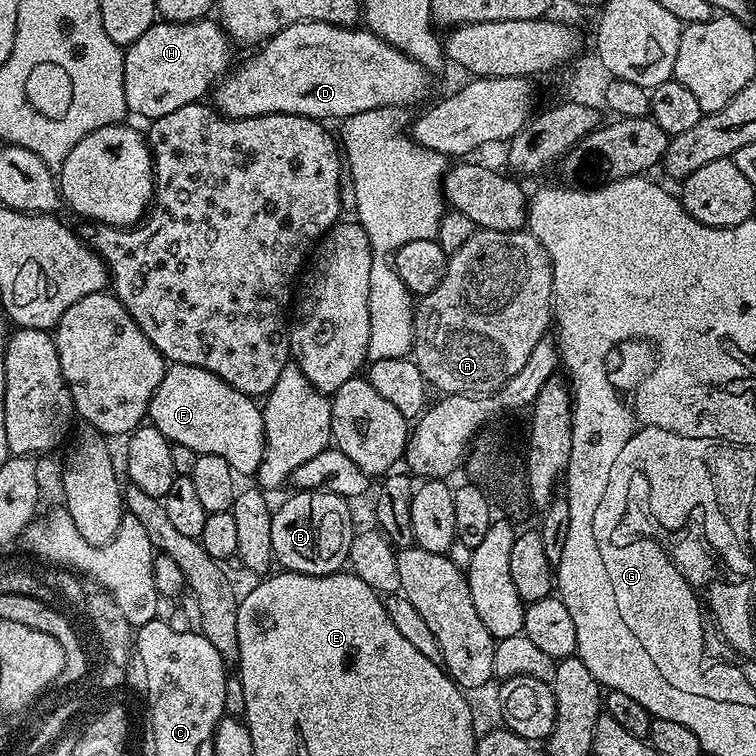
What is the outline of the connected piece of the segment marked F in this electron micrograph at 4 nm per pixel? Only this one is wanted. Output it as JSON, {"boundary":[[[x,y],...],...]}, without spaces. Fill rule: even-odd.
{"boundary":[[[169,363],[164,369],[162,382],[158,382],[158,390],[154,390],[148,403],[147,419],[151,427],[157,428],[173,444],[190,446],[190,450],[202,456],[214,454],[218,458],[226,458],[232,471],[241,477],[251,477],[264,461],[264,414],[261,405],[253,397],[242,394],[234,390],[234,386],[222,382],[222,378],[218,378],[210,370]]]}

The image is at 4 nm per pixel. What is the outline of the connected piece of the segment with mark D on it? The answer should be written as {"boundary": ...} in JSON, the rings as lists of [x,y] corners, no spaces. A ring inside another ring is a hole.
{"boundary":[[[299,20],[290,26],[286,26],[282,31],[275,32],[270,39],[263,41],[255,49],[256,56],[252,56],[240,69],[229,71],[227,75],[216,81],[215,88],[210,93],[211,107],[224,116],[229,116],[231,120],[238,118],[254,118],[255,116],[269,116],[270,114],[290,114],[291,116],[308,116],[311,120],[329,122],[328,120],[343,121],[345,116],[362,114],[366,110],[378,110],[379,108],[390,108],[399,110],[403,104],[412,104],[415,100],[420,100],[428,92],[428,77],[430,72],[415,61],[414,58],[406,55],[402,49],[398,49],[377,37],[364,26],[345,26],[343,24],[327,24],[321,20]]]}

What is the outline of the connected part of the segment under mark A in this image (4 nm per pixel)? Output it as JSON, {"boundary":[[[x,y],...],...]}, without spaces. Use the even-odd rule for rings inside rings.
{"boundary":[[[477,230],[459,250],[449,255],[442,282],[438,282],[430,294],[419,297],[415,305],[411,355],[425,381],[435,391],[437,388],[438,393],[449,396],[485,396],[498,391],[522,370],[538,340],[550,332],[554,320],[553,290],[552,259],[531,232]]]}

